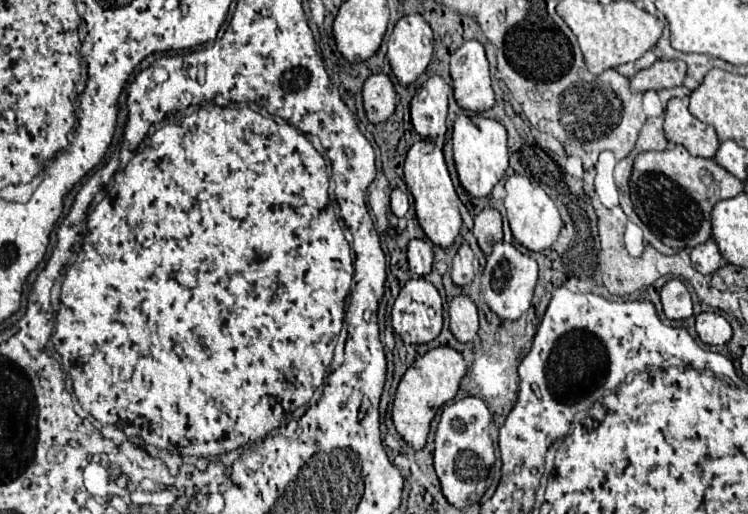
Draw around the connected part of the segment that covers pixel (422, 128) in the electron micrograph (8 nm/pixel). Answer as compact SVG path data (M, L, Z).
M430 76L424 86L418 88L410 102L412 126L428 140L436 140L447 132L448 92L450 86L440 76Z

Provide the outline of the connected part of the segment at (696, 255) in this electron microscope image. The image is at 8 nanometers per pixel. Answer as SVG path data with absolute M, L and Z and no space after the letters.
M706 240L700 246L692 248L690 260L692 260L692 266L700 274L712 274L712 272L716 272L720 268L722 256L720 256L720 250L718 250L716 242L714 240Z

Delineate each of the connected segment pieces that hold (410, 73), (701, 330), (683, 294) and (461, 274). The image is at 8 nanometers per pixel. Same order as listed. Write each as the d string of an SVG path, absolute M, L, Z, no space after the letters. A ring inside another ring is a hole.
M420 14L398 20L388 40L388 62L396 80L410 86L432 58L432 30Z
M702 312L696 316L696 332L700 336L700 340L704 344L710 346L718 346L718 344L726 344L732 338L732 328L726 322L726 318L722 318L716 312Z
M678 278L664 284L660 298L662 298L662 306L664 306L664 316L668 320L684 320L684 318L692 316L690 292Z
M462 244L456 258L454 258L454 266L452 266L452 282L460 288L470 286L470 282L474 280L474 268L472 268L472 260L474 254L470 250L468 244Z

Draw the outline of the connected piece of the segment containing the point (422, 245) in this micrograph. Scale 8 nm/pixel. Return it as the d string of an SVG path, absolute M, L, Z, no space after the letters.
M410 240L408 244L408 268L418 276L426 276L432 270L434 254L432 248L424 240Z

